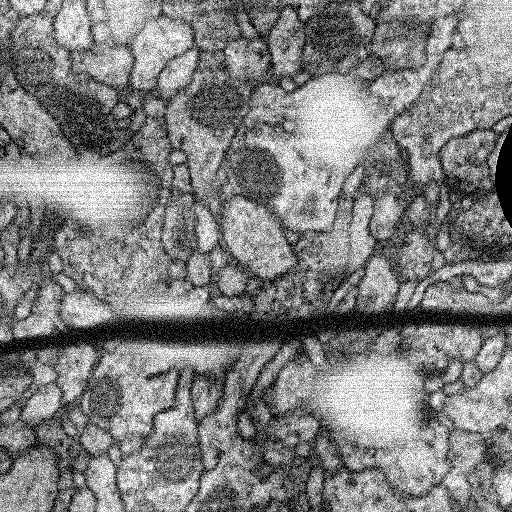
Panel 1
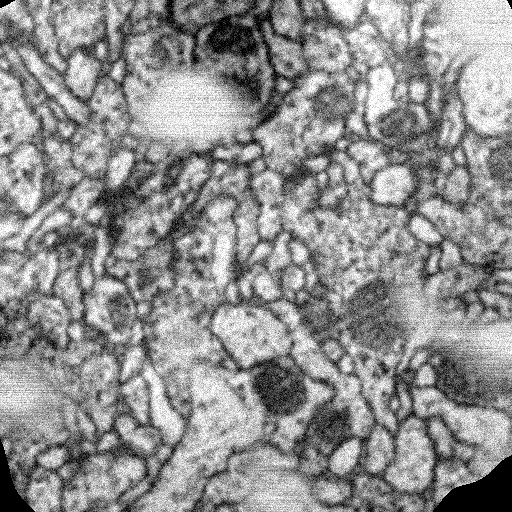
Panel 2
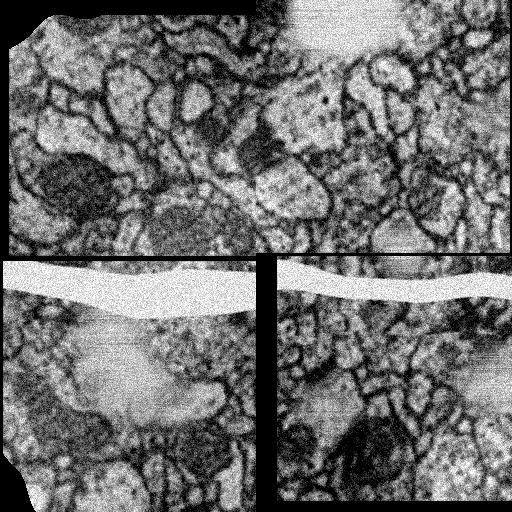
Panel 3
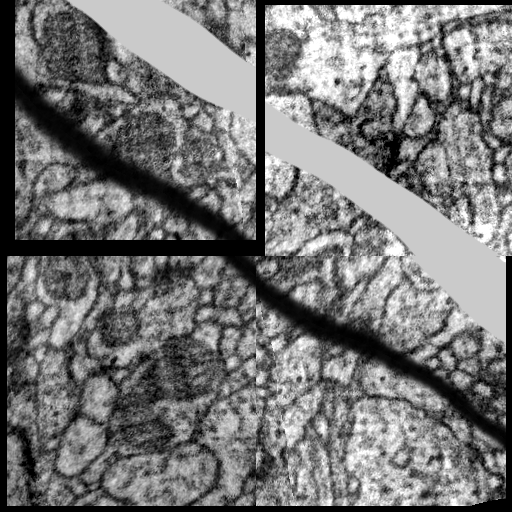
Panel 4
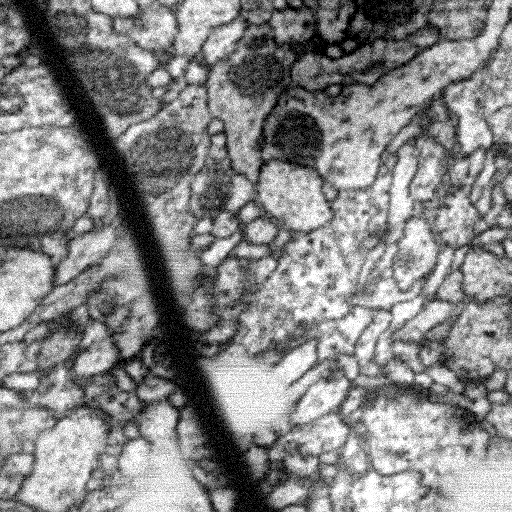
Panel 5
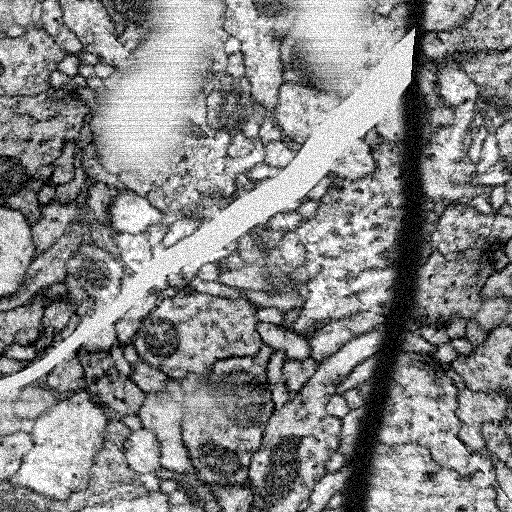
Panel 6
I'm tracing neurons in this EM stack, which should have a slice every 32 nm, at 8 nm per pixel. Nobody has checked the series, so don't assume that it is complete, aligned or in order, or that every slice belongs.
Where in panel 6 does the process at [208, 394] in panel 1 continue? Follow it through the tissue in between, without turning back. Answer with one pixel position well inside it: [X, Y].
[297, 371]

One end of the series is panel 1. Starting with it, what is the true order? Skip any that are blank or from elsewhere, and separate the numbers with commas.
1, 5, 6, 2, 3, 4

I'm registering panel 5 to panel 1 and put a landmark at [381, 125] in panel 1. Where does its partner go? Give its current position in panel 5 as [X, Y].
[434, 88]

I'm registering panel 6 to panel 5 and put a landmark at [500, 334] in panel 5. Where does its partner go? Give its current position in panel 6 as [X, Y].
[462, 281]

